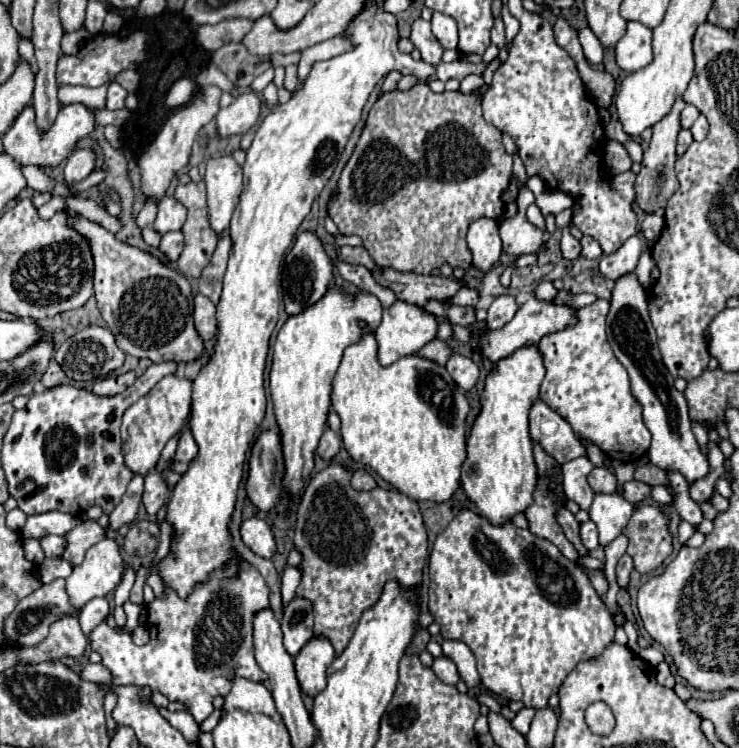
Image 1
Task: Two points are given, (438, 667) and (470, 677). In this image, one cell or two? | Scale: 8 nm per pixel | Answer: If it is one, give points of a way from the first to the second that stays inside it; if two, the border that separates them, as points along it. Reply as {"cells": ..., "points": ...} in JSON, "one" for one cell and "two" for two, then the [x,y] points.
{"cells":"two","points":[[443,656],[450,658],[455,663],[455,666],[457,667],[457,670],[460,674],[460,679]]}

